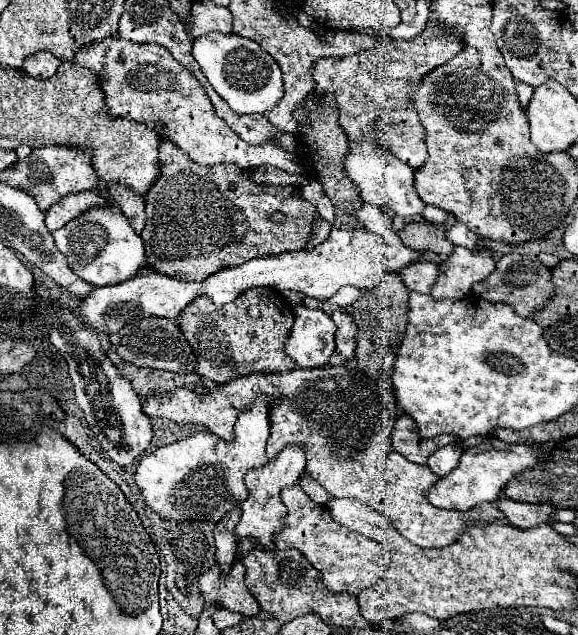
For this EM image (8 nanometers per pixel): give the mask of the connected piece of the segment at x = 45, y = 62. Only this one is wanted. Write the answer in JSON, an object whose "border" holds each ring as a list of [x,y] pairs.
{"border":[[[36,52],[24,60],[24,70],[32,78],[50,78],[56,74],[60,60],[48,52]]]}

